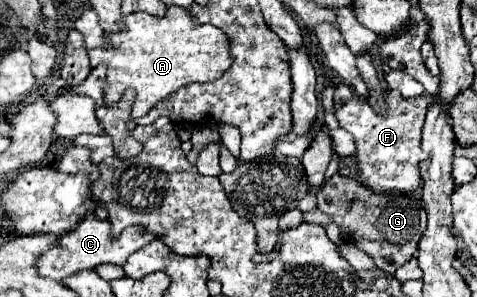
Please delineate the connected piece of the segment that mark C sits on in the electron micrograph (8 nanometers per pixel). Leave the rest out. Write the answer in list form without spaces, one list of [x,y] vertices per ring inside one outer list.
[[[87,214],[87,218],[75,230],[71,230],[59,238],[59,246],[55,246],[55,250],[47,252],[39,260],[39,274],[43,274],[45,278],[63,280],[73,274],[79,274],[81,270],[95,270],[101,264],[123,266],[123,264],[127,264],[127,258],[133,252],[137,252],[139,248],[147,246],[153,240],[155,240],[155,234],[149,234],[149,230],[145,226],[129,226],[119,236],[113,236],[111,222],[99,220],[93,214]]]

